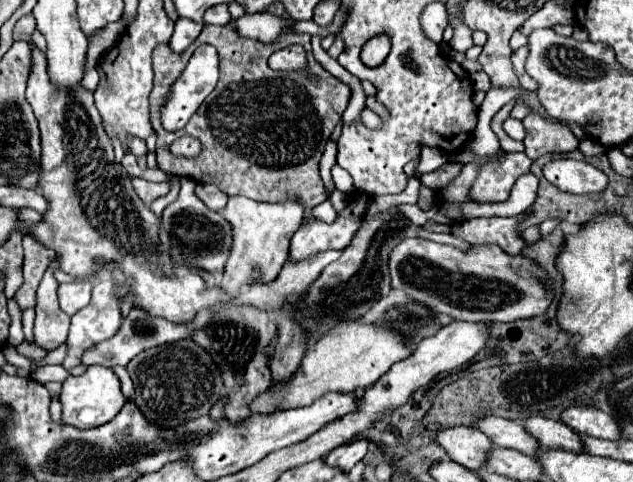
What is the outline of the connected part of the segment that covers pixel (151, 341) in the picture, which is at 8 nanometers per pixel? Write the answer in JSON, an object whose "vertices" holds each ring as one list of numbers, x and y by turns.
{"vertices":[[133,307,131,313,127,315,127,319,123,321,121,329,111,339,97,343,95,347,91,347,91,349,87,349,83,353,81,365,103,365,103,367,127,365,135,355,139,355,145,349,151,349,151,347,157,347,157,345,165,345,165,343,173,343,173,341,179,341,179,339,187,339,199,327,207,325,211,321,211,315,213,315,213,311,201,311,191,323,187,323,187,325,175,325,175,323,169,323,165,319,151,317,143,309,139,309,139,307]]}

